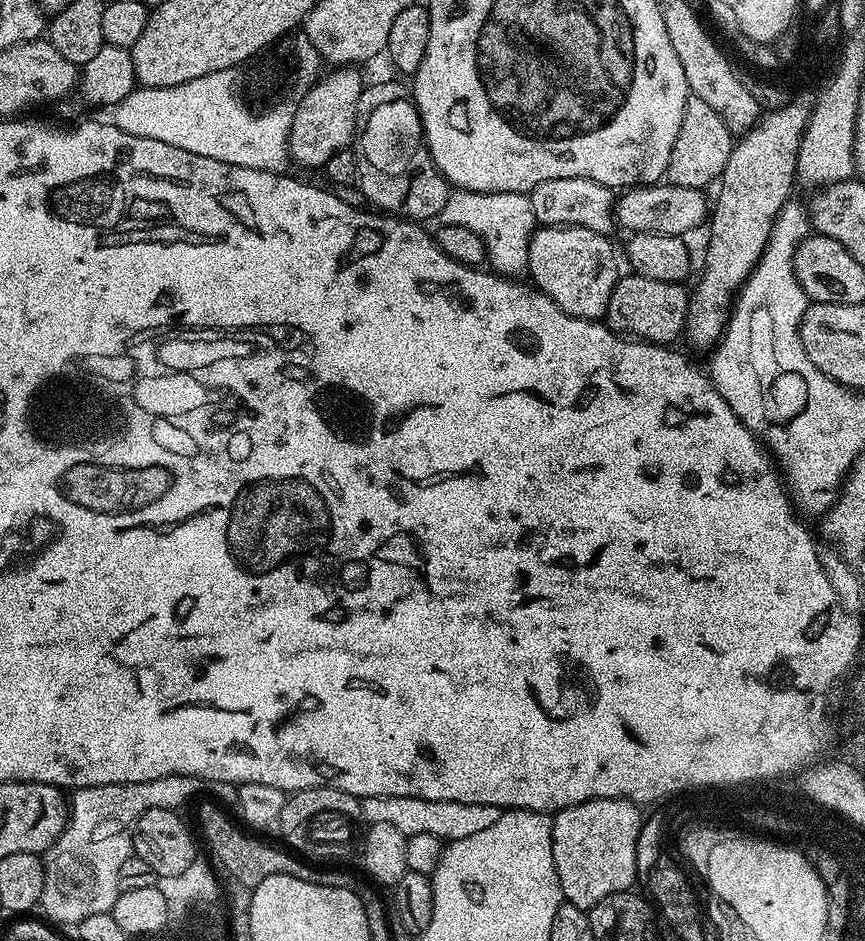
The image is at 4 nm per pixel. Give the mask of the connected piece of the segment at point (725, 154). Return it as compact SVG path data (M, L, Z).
M689 95L682 126L678 130L678 138L674 142L674 150L670 150L670 162L666 180L673 188L707 189L711 180L719 181L724 175L724 168L734 147L734 133L726 126L726 122L702 98Z

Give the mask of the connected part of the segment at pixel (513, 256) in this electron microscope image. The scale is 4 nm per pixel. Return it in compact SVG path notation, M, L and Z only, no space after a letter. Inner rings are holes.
M460 190L451 197L444 208L442 220L444 224L457 224L479 233L485 242L485 251L490 264L492 262L496 266L520 266L520 268L527 265L527 251L532 240L528 230L535 230L537 227L533 202L527 193ZM477 211L486 212L484 218L478 218Z

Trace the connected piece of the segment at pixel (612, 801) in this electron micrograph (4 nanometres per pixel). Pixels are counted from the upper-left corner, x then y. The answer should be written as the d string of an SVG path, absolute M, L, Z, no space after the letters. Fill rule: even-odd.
M598 796L559 809L552 820L552 857L567 903L585 910L615 892L627 892L638 880L635 847L642 815L635 803L618 796Z

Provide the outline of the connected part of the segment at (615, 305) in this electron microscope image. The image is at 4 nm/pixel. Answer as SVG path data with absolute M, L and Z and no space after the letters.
M643 274L623 276L612 287L612 297L608 303L607 319L621 333L650 344L671 345L676 335L683 333L688 318L689 289L683 283L662 282Z

